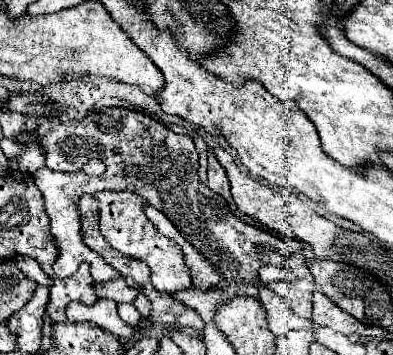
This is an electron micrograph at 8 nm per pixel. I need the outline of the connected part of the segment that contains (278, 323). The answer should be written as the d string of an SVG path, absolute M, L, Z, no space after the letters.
M263 286L259 290L259 298L261 298L261 304L265 306L267 310L267 322L269 322L269 330L275 334L275 336L283 336L287 334L289 330L299 330L299 328L313 328L313 320L311 318L299 318L291 308L289 304L277 296L275 292L271 292L267 286Z

